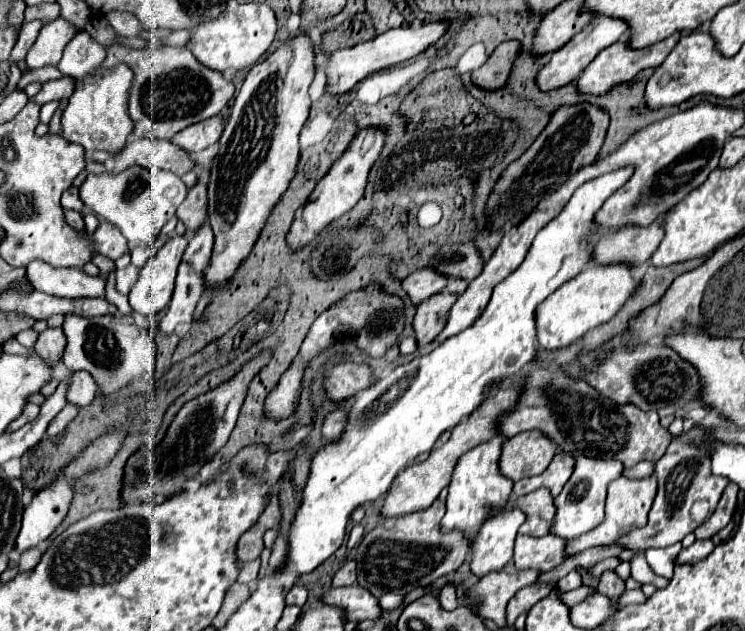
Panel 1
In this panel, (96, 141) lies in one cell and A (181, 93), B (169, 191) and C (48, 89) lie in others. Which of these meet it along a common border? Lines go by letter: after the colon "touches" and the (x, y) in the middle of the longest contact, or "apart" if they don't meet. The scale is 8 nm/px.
A: touches (128, 99)
B: apart
C: touches (73, 90)

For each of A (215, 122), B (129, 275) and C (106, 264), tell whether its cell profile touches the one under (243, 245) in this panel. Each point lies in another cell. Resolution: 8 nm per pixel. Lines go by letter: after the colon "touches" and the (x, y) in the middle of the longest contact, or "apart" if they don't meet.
A: touches (222, 130)
B: apart
C: apart

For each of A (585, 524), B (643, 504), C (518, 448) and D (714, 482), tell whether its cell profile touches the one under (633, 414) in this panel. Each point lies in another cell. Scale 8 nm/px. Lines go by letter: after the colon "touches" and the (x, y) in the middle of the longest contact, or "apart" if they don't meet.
A: touches (605, 459)
B: touches (637, 478)
C: touches (538, 430)
D: touches (662, 455)

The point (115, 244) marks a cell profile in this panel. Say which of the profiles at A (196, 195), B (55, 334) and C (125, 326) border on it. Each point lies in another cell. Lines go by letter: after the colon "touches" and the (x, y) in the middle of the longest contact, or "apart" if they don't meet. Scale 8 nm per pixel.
A: apart
B: apart
C: apart

